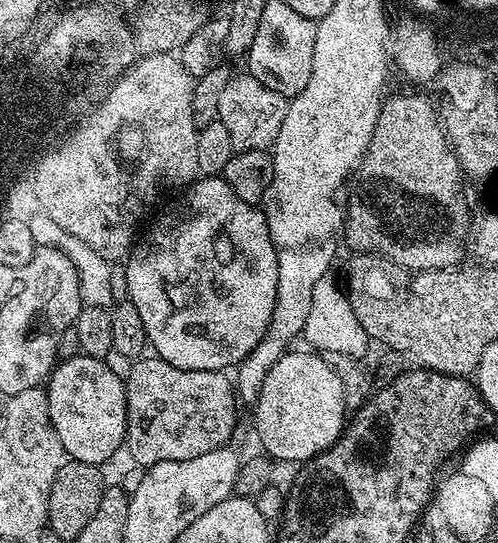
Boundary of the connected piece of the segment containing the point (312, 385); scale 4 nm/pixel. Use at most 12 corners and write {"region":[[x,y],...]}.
{"region":[[288,352],[259,383],[255,434],[305,464],[345,425],[337,374]]}

